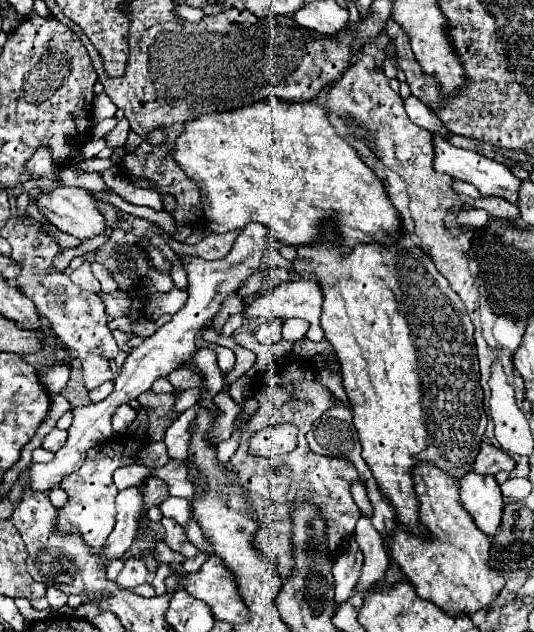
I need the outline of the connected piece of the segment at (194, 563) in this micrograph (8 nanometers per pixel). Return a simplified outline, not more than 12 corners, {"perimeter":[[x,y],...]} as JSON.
{"perimeter":[[198,550],[194,558],[186,558],[184,572],[198,572],[206,560],[206,552]]}

